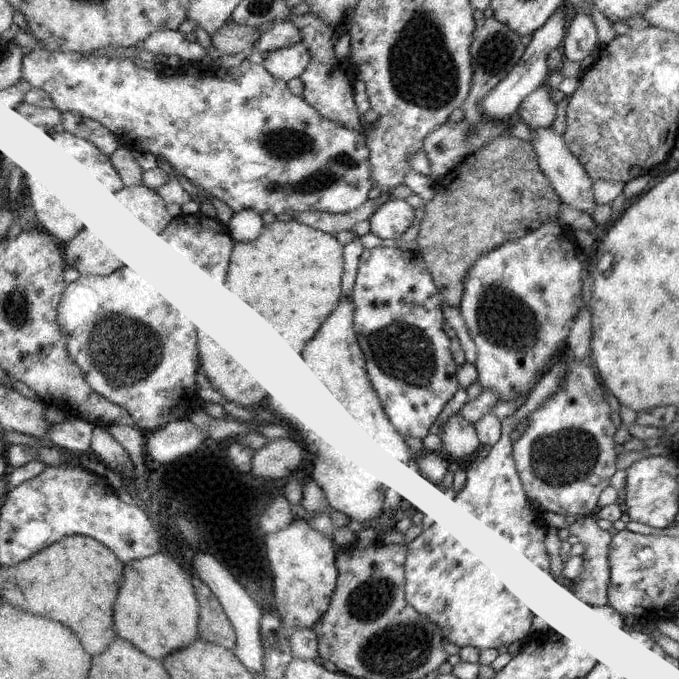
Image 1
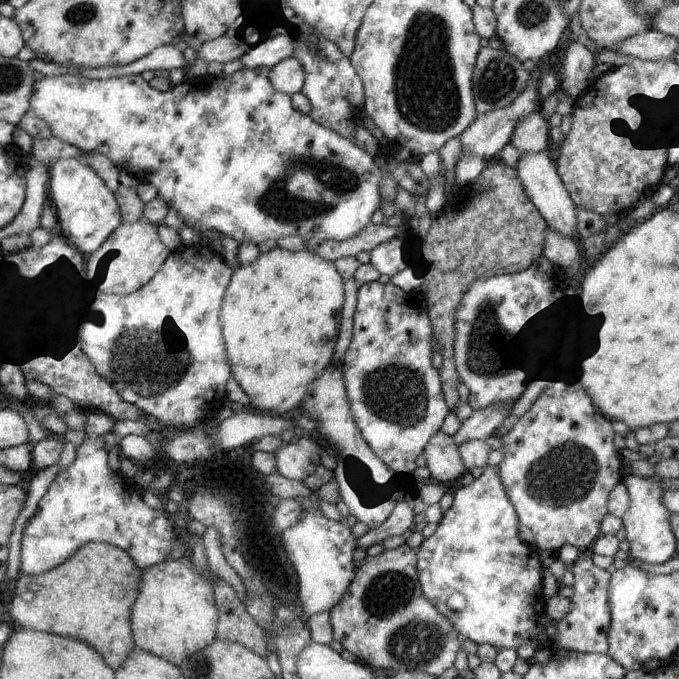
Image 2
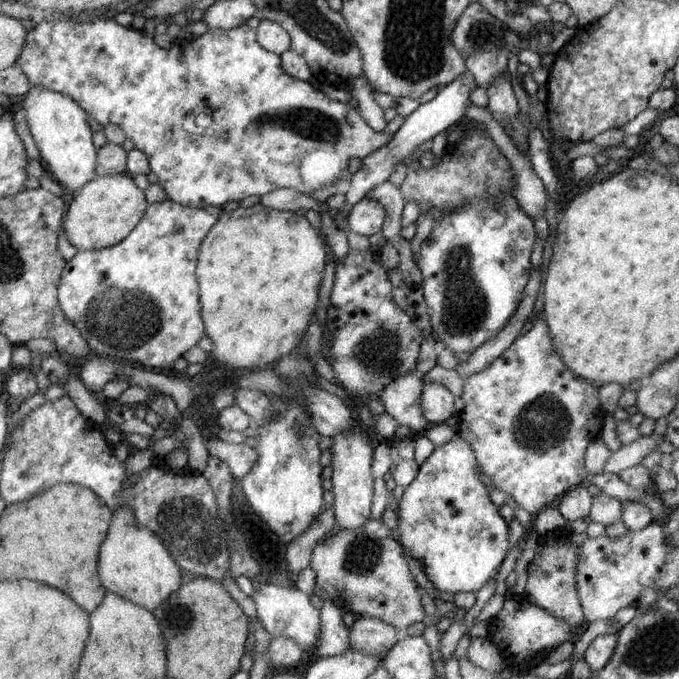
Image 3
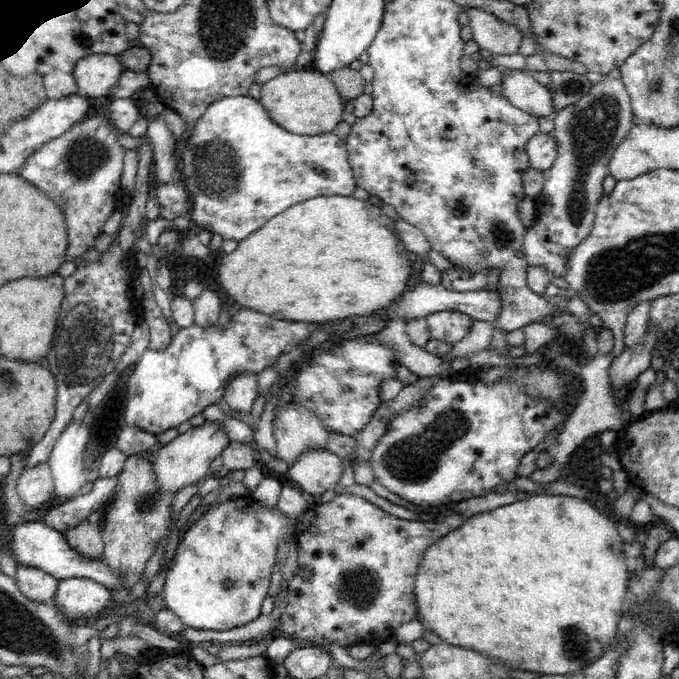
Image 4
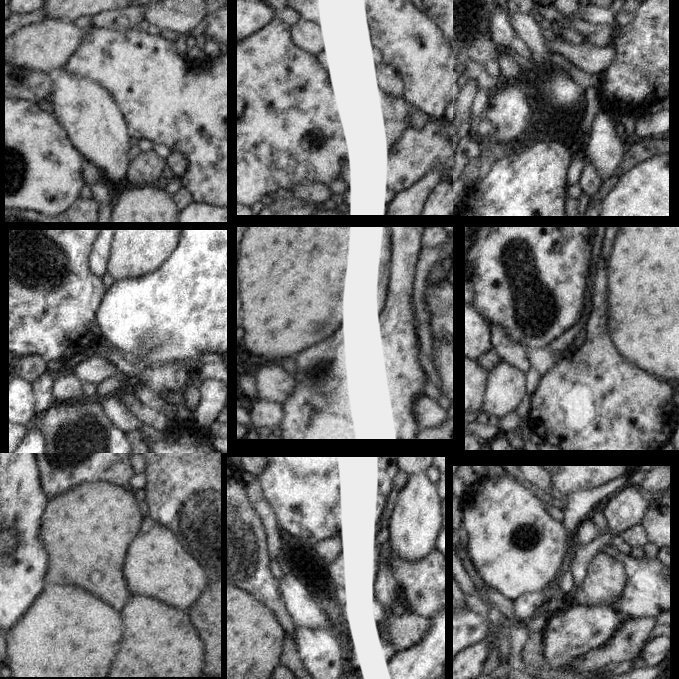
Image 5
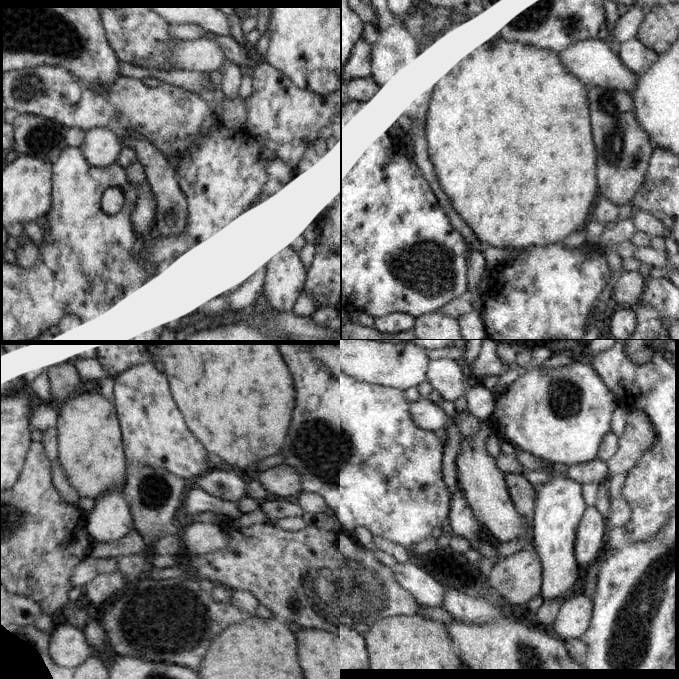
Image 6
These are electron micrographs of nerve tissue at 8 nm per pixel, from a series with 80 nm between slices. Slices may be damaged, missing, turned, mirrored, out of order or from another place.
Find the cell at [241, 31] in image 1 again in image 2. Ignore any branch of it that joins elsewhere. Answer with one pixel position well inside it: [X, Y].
[224, 50]

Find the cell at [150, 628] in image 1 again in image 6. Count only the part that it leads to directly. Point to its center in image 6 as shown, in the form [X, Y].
[332, 665]

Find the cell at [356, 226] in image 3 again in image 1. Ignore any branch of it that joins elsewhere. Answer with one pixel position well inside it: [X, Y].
[390, 220]

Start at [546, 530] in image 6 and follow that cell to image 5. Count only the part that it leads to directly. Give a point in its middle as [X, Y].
[408, 668]

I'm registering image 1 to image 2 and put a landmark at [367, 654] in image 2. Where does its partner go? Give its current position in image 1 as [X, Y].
[347, 663]

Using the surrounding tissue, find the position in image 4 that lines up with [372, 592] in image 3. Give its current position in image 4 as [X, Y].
[124, 531]

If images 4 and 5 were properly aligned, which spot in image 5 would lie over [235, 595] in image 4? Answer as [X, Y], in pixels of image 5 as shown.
[534, 538]

